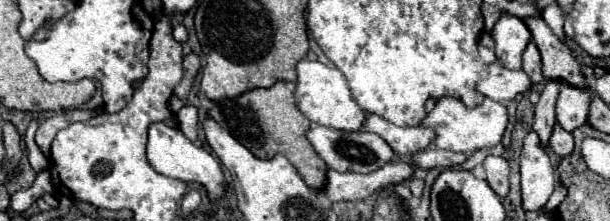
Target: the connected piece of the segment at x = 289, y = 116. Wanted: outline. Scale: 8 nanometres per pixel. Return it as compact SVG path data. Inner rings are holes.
M277 82L273 88L259 88L253 92L247 92L245 96L239 96L235 100L225 100L219 104L219 124L227 130L231 130L231 136L239 140L253 156L261 160L271 160L275 154L283 154L303 176L305 184L319 192L327 184L327 164L321 160L321 156L315 152L315 148L307 140L309 132L309 120L307 116L297 108L293 90L287 88L287 84Z

